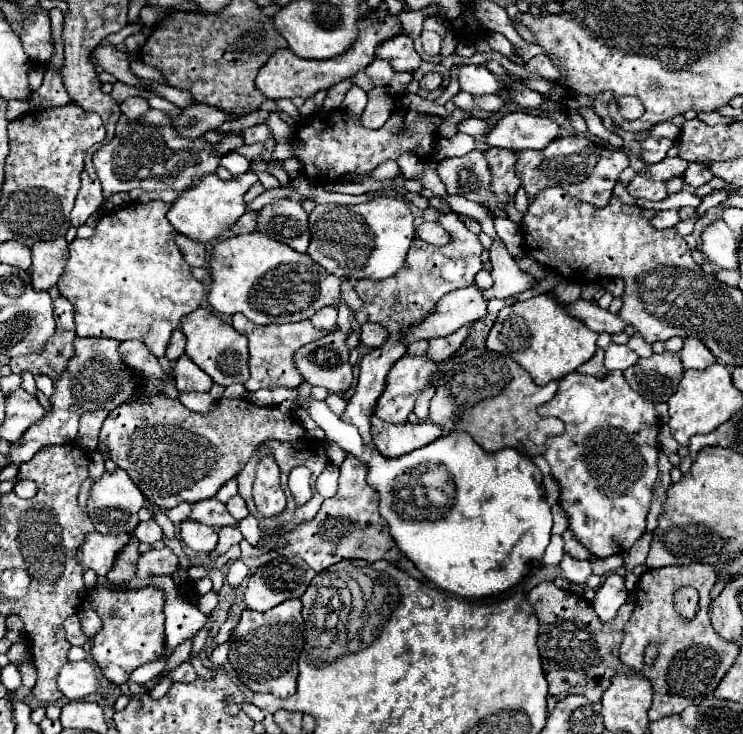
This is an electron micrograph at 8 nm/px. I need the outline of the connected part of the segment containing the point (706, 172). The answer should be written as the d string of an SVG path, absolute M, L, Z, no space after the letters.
M692 162L692 164L686 168L686 172L684 172L684 182L686 182L688 186L692 186L692 188L698 188L698 186L710 182L712 176L714 176L714 174L710 172L710 168L706 168L706 166L700 164L700 162Z

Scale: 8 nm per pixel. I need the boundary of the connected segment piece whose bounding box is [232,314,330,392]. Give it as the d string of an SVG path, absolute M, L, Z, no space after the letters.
M234 314L232 316L232 326L244 334L248 338L248 350L250 350L250 378L244 382L246 390L254 392L260 388L274 388L274 386L288 386L288 388L296 388L302 384L302 376L298 372L298 368L294 366L294 354L298 348L320 340L322 336L330 334L326 330L316 330L312 326L310 320L302 320L296 324L268 324L268 326L260 326L254 324L250 320L246 320L246 316L242 314Z

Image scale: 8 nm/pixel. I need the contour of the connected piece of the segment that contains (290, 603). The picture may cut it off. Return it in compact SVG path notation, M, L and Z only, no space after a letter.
M284 600L268 612L244 610L238 626L232 630L228 660L238 674L238 680L252 692L268 692L278 698L288 698L296 692L298 656L304 644L304 620L301 600Z

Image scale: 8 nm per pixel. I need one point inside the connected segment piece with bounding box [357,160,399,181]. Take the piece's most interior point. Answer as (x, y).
(388, 170)

